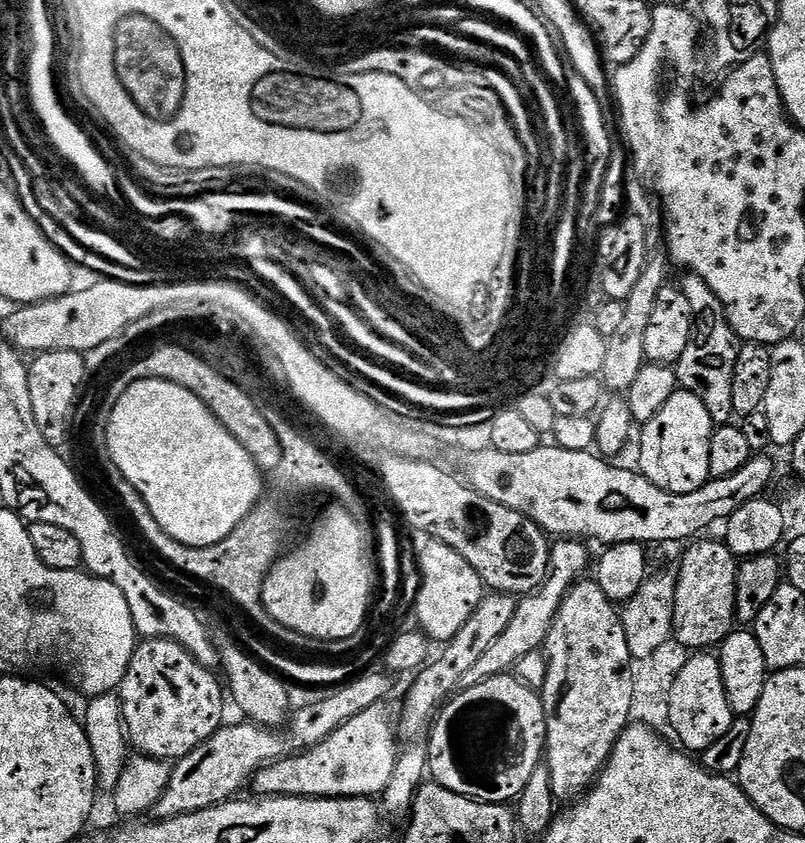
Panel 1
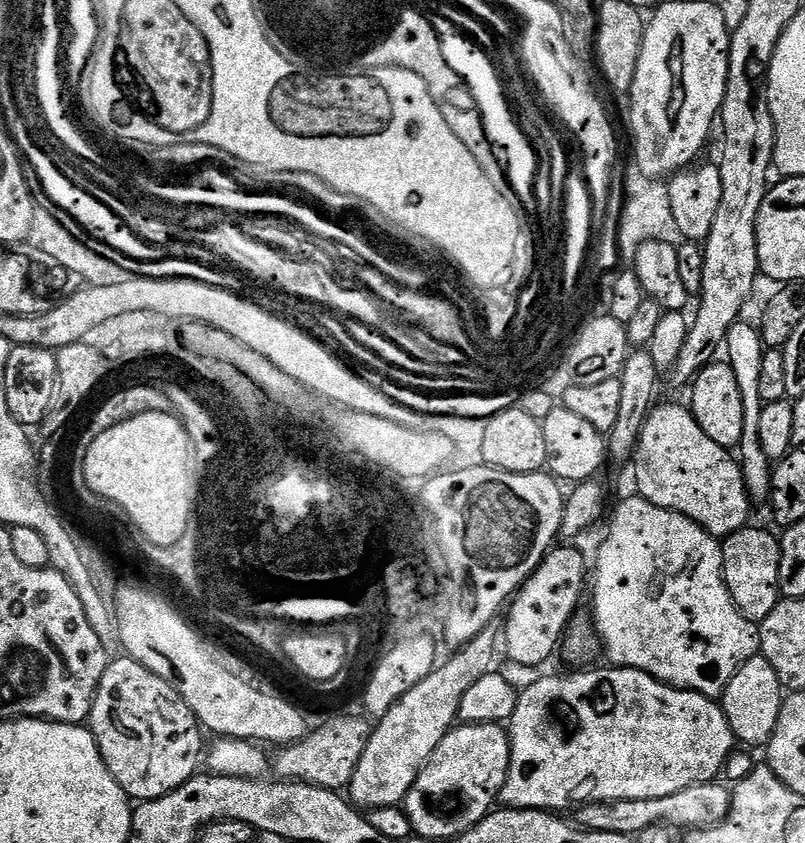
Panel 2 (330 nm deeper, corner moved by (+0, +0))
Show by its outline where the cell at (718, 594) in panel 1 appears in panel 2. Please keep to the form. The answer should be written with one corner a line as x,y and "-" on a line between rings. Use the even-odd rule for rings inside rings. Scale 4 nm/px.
745,526
734,534
723,537
722,562
724,563
724,581
730,590
734,606
753,622
759,622
778,606
782,599
778,586
780,569
780,541
777,533
767,532
764,528

